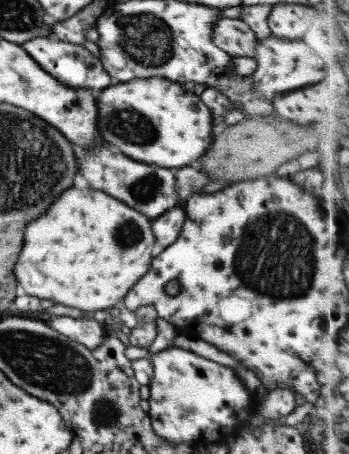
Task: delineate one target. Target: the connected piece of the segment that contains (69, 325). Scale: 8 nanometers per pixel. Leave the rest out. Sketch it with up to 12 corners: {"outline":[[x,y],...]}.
{"outline":[[51,316],[53,330],[93,350],[105,327],[93,318]]}

